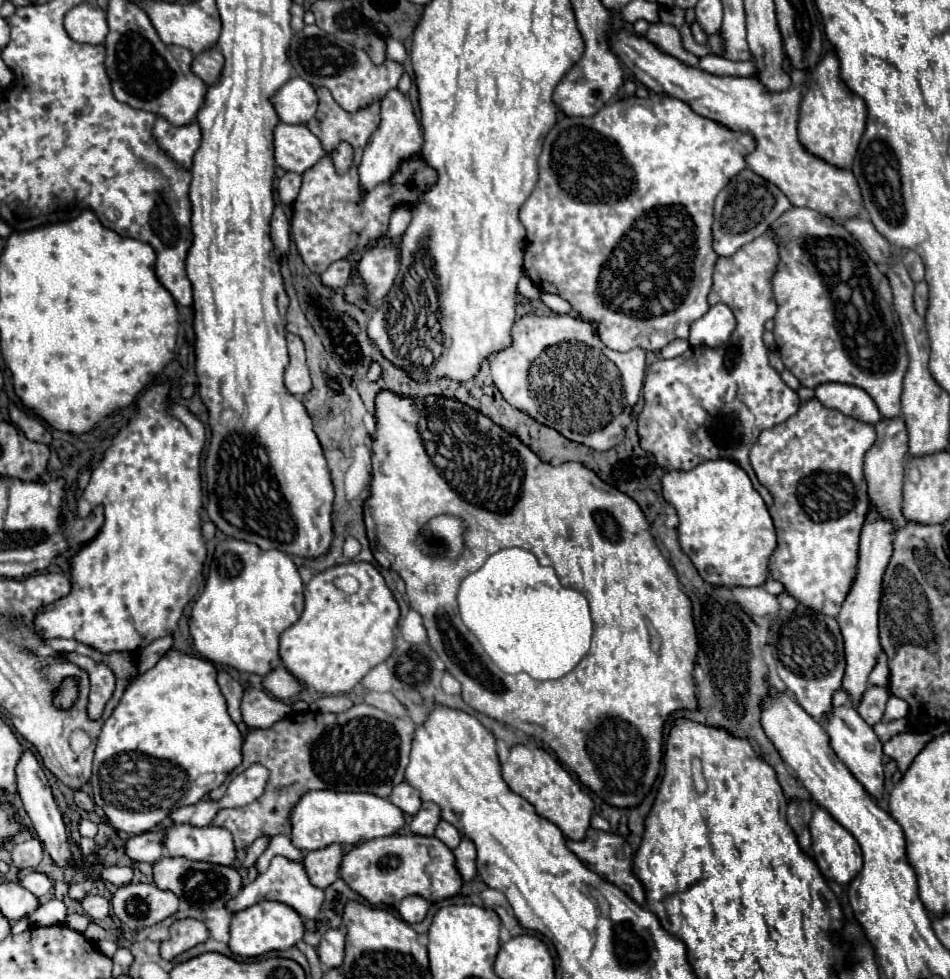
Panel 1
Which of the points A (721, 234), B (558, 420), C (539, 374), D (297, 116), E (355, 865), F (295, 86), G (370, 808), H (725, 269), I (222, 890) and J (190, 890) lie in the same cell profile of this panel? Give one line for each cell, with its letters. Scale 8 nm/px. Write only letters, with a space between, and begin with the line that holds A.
A
B C
D F
E
G
H
I J

